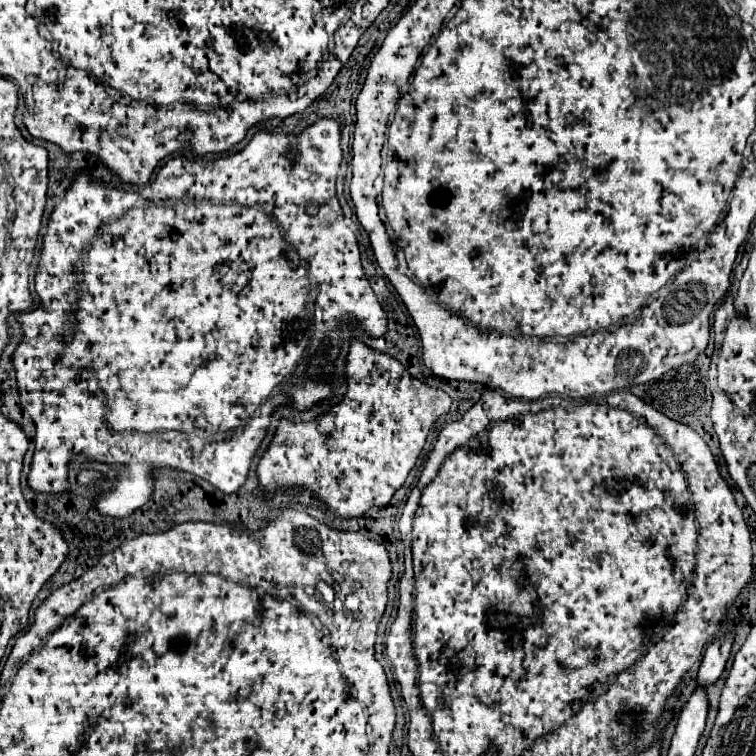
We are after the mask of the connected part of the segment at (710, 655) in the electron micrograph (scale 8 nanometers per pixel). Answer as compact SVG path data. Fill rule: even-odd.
M733 632L717 638L705 650L705 656L703 656L703 662L699 668L699 676L697 676L697 688L707 688L719 680L719 676L725 670L729 652L731 652L731 644L733 644Z

